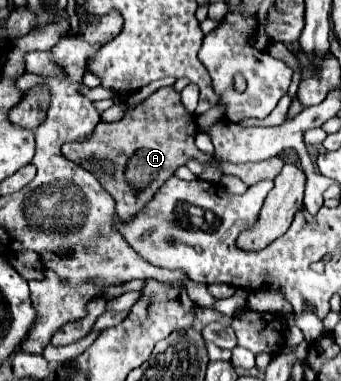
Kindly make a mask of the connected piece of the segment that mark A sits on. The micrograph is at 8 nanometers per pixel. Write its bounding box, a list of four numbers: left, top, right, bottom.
[62,86,214,220]

